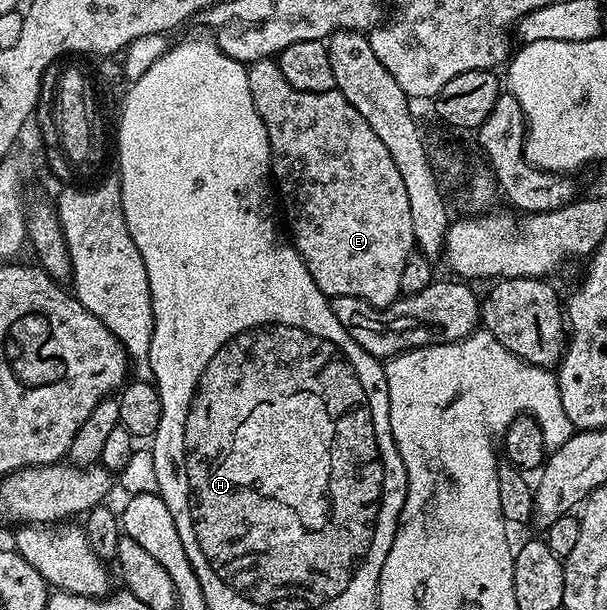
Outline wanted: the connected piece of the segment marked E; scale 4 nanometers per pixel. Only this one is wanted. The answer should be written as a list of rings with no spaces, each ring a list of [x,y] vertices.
[[[273,58],[254,60],[248,69],[247,86],[251,86],[255,110],[259,110],[263,126],[267,126],[271,176],[280,203],[281,200],[285,203],[284,223],[293,247],[303,258],[307,270],[311,270],[315,286],[330,298],[350,296],[366,300],[372,307],[386,308],[402,295],[399,277],[403,275],[407,258],[415,251],[407,190],[395,161],[387,154],[387,146],[379,142],[363,114],[359,114],[341,92],[295,90],[295,86],[283,78]]]

